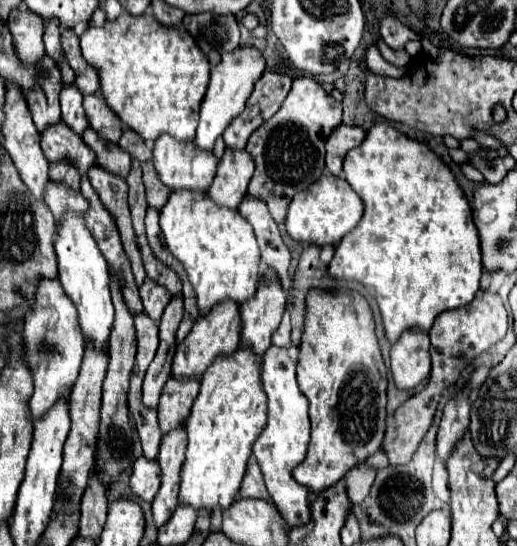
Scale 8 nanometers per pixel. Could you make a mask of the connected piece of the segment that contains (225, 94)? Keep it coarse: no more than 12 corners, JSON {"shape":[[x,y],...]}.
{"shape":[[254,47],[222,53],[194,145],[212,151],[264,73]]}

